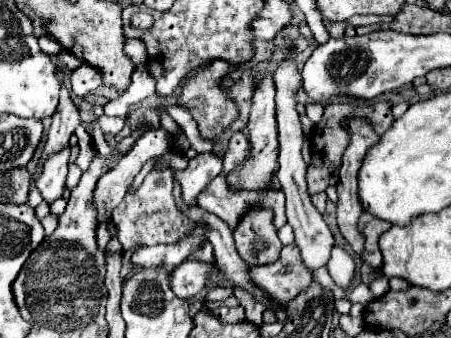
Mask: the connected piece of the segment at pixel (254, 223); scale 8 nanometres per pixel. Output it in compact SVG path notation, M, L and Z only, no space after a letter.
M253 205L247 211L247 217L243 217L243 221L233 229L233 237L239 257L243 257L251 267L275 263L283 249L273 225L273 213L261 205Z

